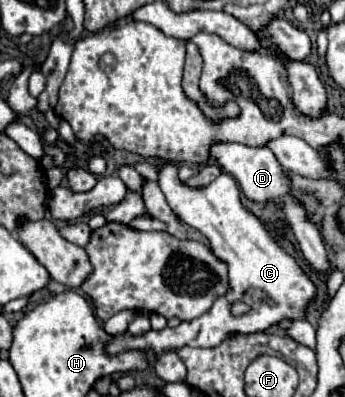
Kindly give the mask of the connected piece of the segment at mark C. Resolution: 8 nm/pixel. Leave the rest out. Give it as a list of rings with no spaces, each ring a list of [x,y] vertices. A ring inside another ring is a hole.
[[[164,164],[160,168],[158,184],[178,218],[182,218],[188,226],[200,230],[208,240],[214,256],[228,264],[228,286],[230,290],[216,298],[212,308],[192,322],[182,322],[176,328],[164,328],[162,332],[150,330],[144,336],[132,336],[128,332],[114,336],[108,344],[108,354],[124,352],[126,348],[138,350],[178,350],[182,346],[200,346],[212,348],[228,340],[234,334],[254,334],[266,332],[270,326],[280,324],[282,320],[304,320],[306,308],[316,296],[316,284],[308,278],[308,274],[298,266],[298,262],[286,254],[274,238],[264,230],[260,220],[250,214],[240,202],[240,188],[236,180],[222,172],[214,182],[204,188],[188,188],[176,178],[176,166]],[[244,302],[250,306],[246,314],[234,316],[232,304]]]

